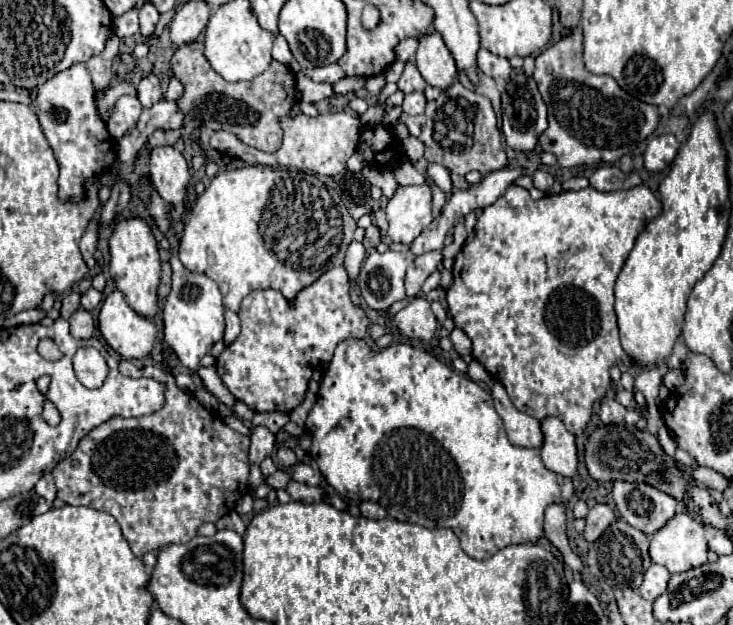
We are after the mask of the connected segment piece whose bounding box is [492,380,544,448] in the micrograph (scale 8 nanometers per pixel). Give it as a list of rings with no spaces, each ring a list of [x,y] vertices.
[[[494,380],[492,398],[494,398],[496,412],[504,420],[508,440],[514,446],[522,446],[522,448],[540,448],[542,440],[544,440],[542,430],[540,430],[540,422],[520,410],[516,410],[508,398],[504,386],[498,380]]]

